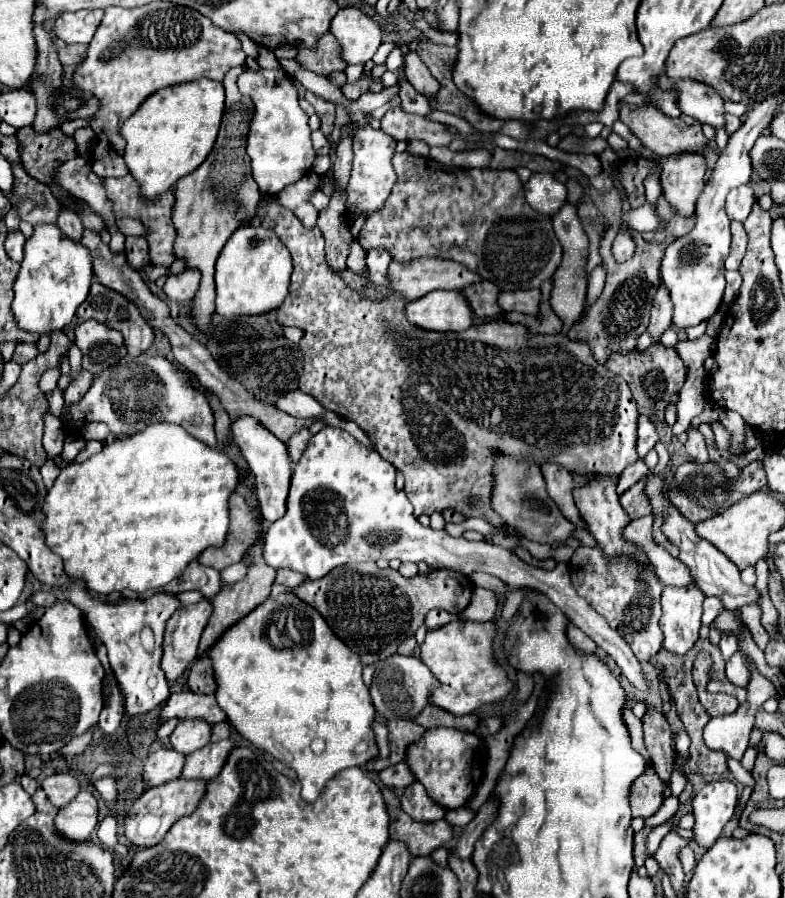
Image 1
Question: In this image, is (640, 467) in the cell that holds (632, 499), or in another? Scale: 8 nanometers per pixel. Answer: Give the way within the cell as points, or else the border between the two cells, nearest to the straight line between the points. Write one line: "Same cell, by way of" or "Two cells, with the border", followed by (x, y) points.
Two cells, with the border (619, 494), (624, 493), (624, 491), (627, 491), (638, 481), (645, 478)

